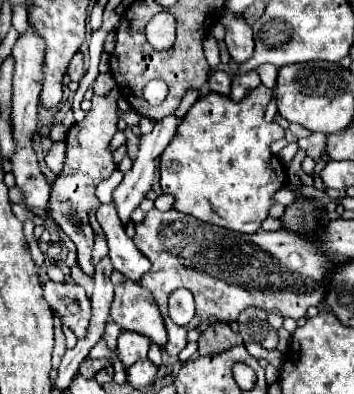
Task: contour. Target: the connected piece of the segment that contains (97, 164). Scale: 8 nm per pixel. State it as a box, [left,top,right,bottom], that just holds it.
[50,89,120,277]

